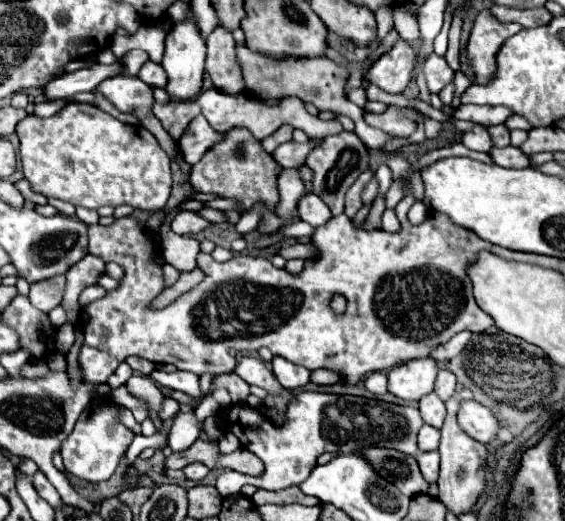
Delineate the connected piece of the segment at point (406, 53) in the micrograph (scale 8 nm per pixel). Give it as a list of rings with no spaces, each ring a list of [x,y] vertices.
[[[398,39],[394,47],[370,67],[366,79],[386,93],[402,93],[410,83],[414,59],[414,49],[404,39]]]

